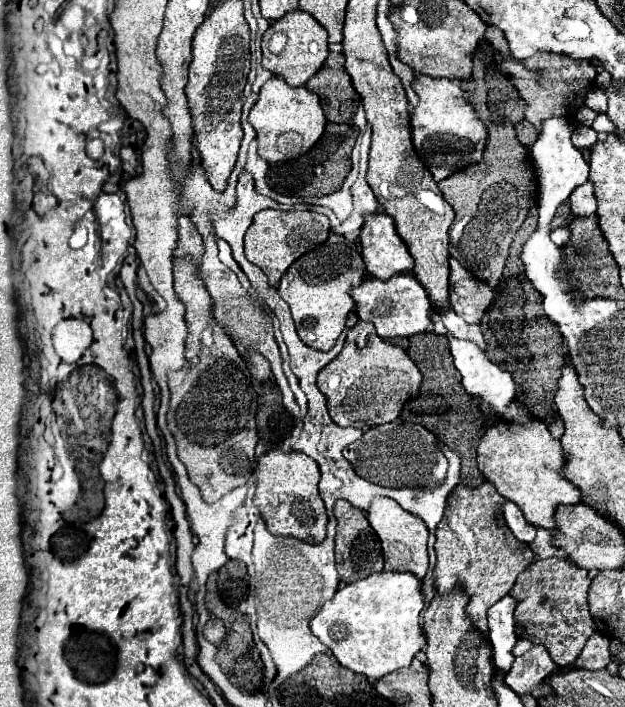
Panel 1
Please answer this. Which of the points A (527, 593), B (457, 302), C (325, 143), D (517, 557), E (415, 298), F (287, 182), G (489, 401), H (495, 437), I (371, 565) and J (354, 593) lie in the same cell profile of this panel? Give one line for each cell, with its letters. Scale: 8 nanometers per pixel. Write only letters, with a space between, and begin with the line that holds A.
A
B
C F
D
E
G
H
I
J

